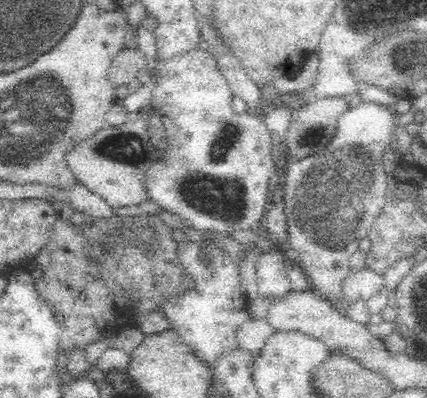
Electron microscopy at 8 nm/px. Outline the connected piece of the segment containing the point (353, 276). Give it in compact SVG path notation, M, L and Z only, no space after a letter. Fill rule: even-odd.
M366 268L351 269L343 284L345 299L354 306L365 303L379 292L387 292L390 300L393 291L389 291L384 284L384 277Z

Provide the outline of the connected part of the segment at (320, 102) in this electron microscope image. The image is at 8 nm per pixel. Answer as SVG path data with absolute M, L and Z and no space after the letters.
M323 96L305 99L296 107L284 138L284 150L288 150L287 159L298 159L298 144L304 143L306 132L302 128L322 128L320 144L328 144L334 136L336 120L347 110L345 98Z

